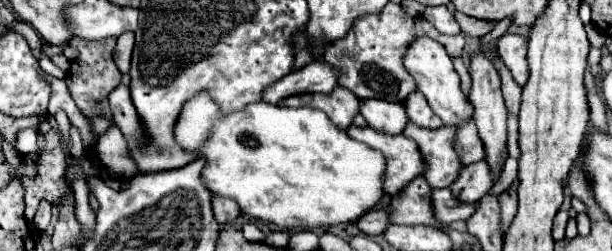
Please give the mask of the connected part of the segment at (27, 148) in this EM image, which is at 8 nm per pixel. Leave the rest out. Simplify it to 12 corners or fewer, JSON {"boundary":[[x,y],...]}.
{"boundary":[[27,128],[18,133],[16,149],[20,155],[38,151],[38,131]]}

